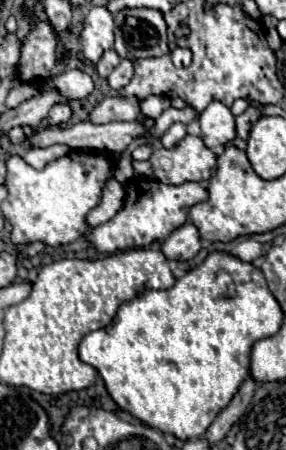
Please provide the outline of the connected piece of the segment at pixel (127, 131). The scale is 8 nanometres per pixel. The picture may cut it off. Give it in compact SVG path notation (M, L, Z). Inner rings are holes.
M138 116L132 122L110 122L110 124L102 124L102 126L96 126L96 124L90 124L90 122L78 122L72 128L52 128L50 126L46 130L38 130L30 136L30 144L40 146L40 148L46 148L46 146L52 146L52 144L66 144L72 150L82 150L82 152L106 150L106 152L114 154L114 152L124 152L134 138L148 136L148 132L152 128L154 128L154 120L148 118L148 116Z

